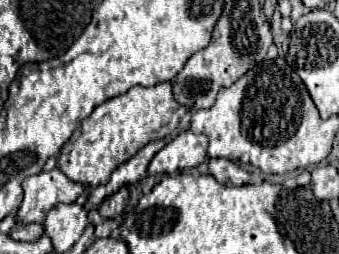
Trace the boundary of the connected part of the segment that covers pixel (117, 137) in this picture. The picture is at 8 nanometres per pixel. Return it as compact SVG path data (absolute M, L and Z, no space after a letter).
M161 82L149 88L133 86L125 94L119 94L97 106L59 152L57 168L83 186L95 188L105 184L113 168L127 162L145 144L171 136L177 130L181 118L189 112L189 106L181 106L173 98L171 88L173 82Z

